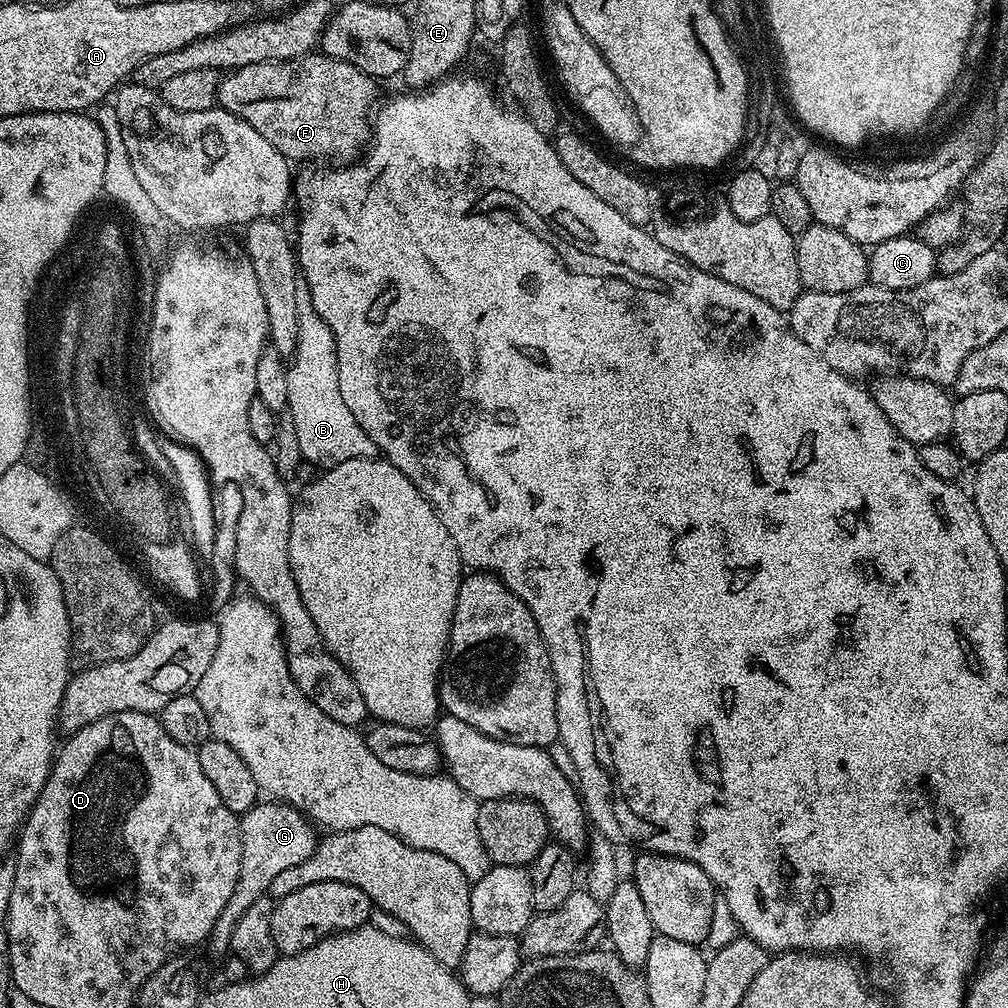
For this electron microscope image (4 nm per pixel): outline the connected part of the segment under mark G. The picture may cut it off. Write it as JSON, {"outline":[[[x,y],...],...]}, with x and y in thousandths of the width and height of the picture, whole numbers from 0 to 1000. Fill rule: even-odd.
{"outline":[[[255,796],[237,811],[238,834],[240,835],[240,855],[236,863],[236,875],[232,875],[232,885],[224,899],[220,899],[220,907],[216,907],[216,915],[212,915],[210,926],[206,928],[204,940],[215,950],[221,949],[230,939],[232,919],[236,919],[236,911],[244,907],[244,902],[256,891],[267,888],[266,880],[280,863],[288,863],[288,859],[296,859],[312,847],[315,836],[314,822],[311,814],[296,802],[281,796]]]}

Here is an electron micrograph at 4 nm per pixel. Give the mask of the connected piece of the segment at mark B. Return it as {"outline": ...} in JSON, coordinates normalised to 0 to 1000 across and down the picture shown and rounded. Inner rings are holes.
{"outline":[[[301,284],[296,288],[296,343],[294,344],[294,350],[289,353],[288,360],[286,361],[286,378],[284,383],[288,386],[284,409],[285,412],[290,412],[290,429],[294,432],[294,444],[308,459],[314,460],[314,465],[330,464],[333,460],[338,460],[344,456],[368,456],[374,451],[373,439],[367,435],[367,431],[363,431],[363,427],[359,427],[359,423],[355,423],[351,411],[347,411],[347,403],[343,403],[343,398],[339,395],[339,387],[335,387],[335,359],[333,358],[331,331],[327,327],[327,323],[323,323],[323,319],[312,308],[306,287]]]}

